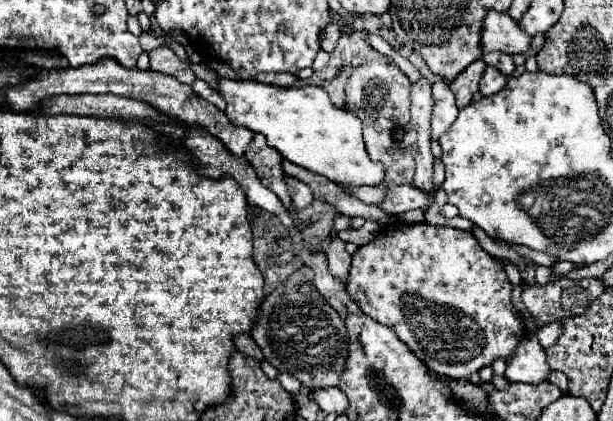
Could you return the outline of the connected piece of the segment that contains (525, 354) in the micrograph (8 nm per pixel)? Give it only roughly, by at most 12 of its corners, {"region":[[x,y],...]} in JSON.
{"region":[[537,335],[519,343],[505,377],[519,383],[547,381],[551,367]]}

